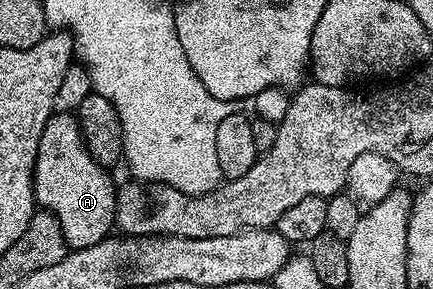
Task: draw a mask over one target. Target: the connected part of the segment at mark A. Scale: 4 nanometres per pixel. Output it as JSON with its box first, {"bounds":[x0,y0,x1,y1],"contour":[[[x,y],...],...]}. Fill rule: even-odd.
{"bounds":[34,113,116,250],"contour":[[[56,113],[48,119],[44,135],[40,135],[40,147],[36,151],[34,164],[34,199],[45,212],[52,213],[64,233],[64,239],[71,250],[92,247],[105,241],[115,228],[114,208],[116,207],[116,185],[110,182],[111,174],[103,165],[96,163],[88,151],[74,113]]]}

